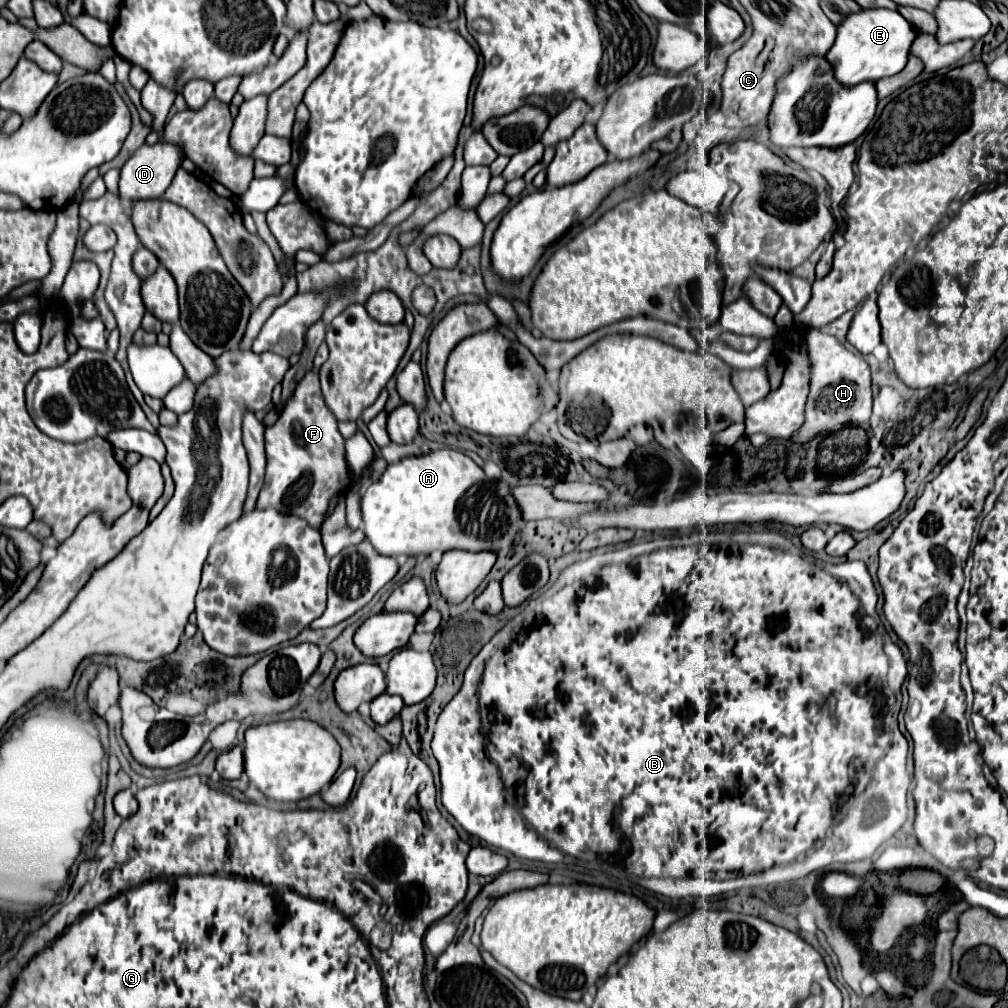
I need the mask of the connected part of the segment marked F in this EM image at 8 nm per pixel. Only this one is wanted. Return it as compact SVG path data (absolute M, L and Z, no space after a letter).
M306 373L298 383L278 421L272 427L266 427L264 443L266 479L256 499L256 509L276 507L276 511L302 517L312 523L312 527L320 529L330 501L350 489L352 477L346 461L344 437L338 431L336 417L324 403L318 375Z

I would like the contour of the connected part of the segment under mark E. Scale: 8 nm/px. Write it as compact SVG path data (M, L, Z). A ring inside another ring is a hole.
M862 9L856 15L848 15L844 23L838 25L838 35L826 59L834 65L836 79L846 85L858 85L864 81L878 81L882 77L896 75L904 69L910 55L910 45L916 39L912 25L898 13L890 9Z

